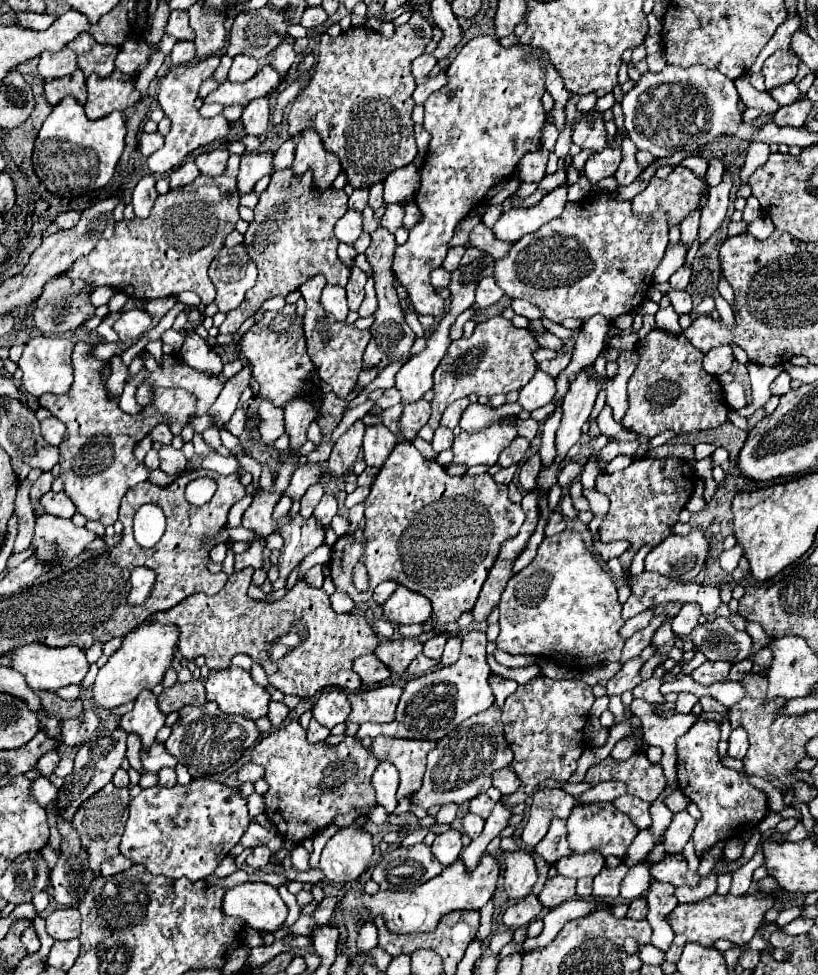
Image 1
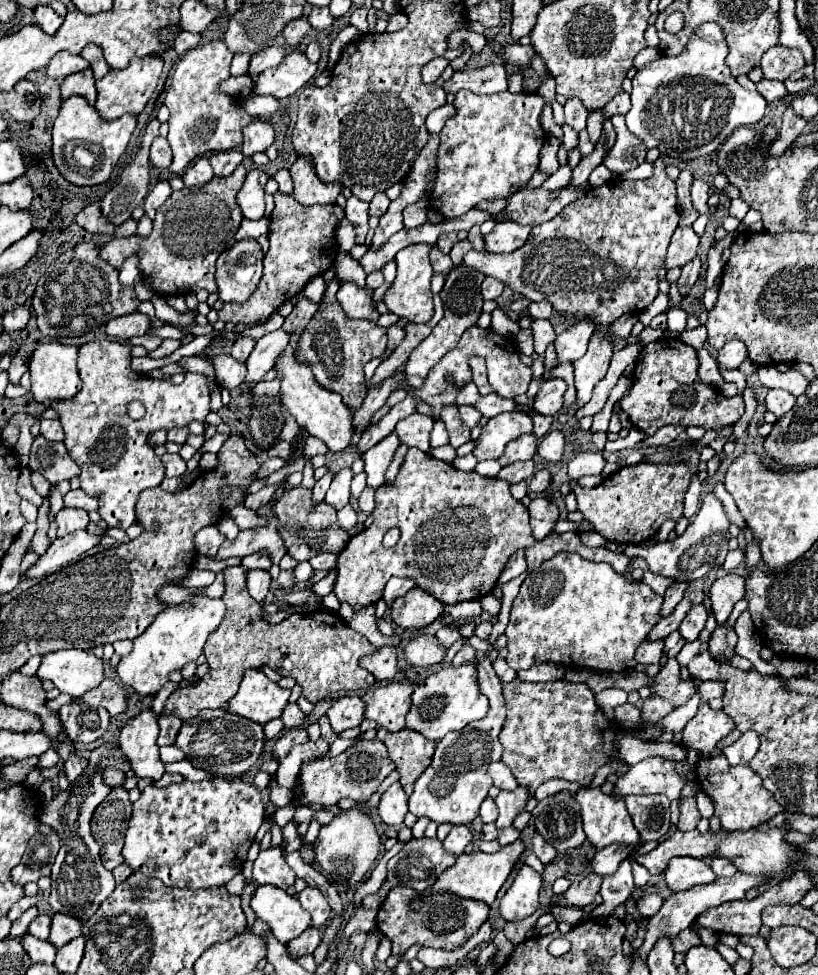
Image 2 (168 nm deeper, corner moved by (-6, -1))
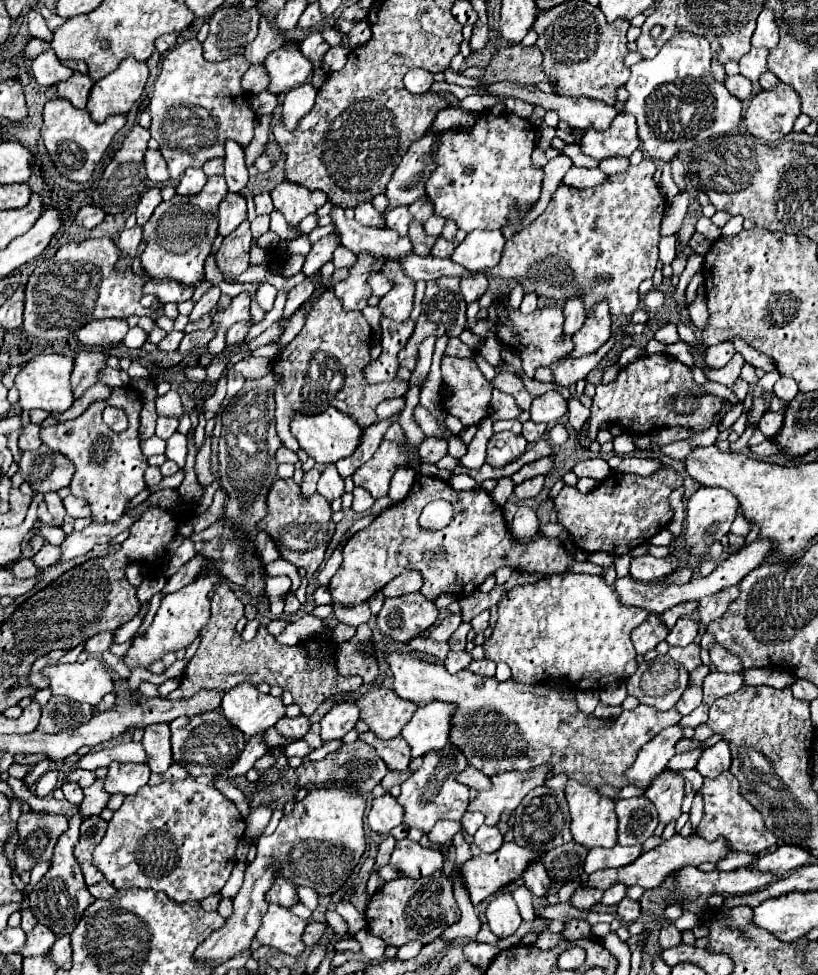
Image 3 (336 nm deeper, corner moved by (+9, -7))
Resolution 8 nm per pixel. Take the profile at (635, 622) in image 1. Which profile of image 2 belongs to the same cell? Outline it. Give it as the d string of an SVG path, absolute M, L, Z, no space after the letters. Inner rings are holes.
M674 582L672 586L668 586L666 594L664 594L664 606L662 606L662 616L668 616L674 606L684 598L684 592L690 584L688 582Z

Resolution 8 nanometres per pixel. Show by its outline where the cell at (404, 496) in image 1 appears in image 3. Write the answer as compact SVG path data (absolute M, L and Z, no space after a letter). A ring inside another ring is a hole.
M415 476L415 482L401 502L385 508L367 528L353 534L343 546L341 568L329 582L333 606L359 606L379 592L387 582L401 572L417 570L423 576L421 594L429 600L437 600L443 594L465 598L473 594L487 576L495 570L509 566L529 574L561 574L575 564L575 558L565 550L559 538L541 538L531 542L517 542L507 528L501 508L483 490L459 492L449 482L437 476ZM431 500L449 500L453 504L453 518L449 526L441 530L423 530L419 526L419 514Z

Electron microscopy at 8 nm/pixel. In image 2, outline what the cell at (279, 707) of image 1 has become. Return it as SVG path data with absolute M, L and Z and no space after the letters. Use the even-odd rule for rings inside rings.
M288 704L284 714L282 714L282 722L286 728L300 728L306 720L306 714L298 708L298 704Z

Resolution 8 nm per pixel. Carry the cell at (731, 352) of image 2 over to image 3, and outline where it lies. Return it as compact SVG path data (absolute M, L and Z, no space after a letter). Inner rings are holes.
M721 342L715 346L707 346L705 348L705 362L709 368L723 368L735 354L733 342Z

